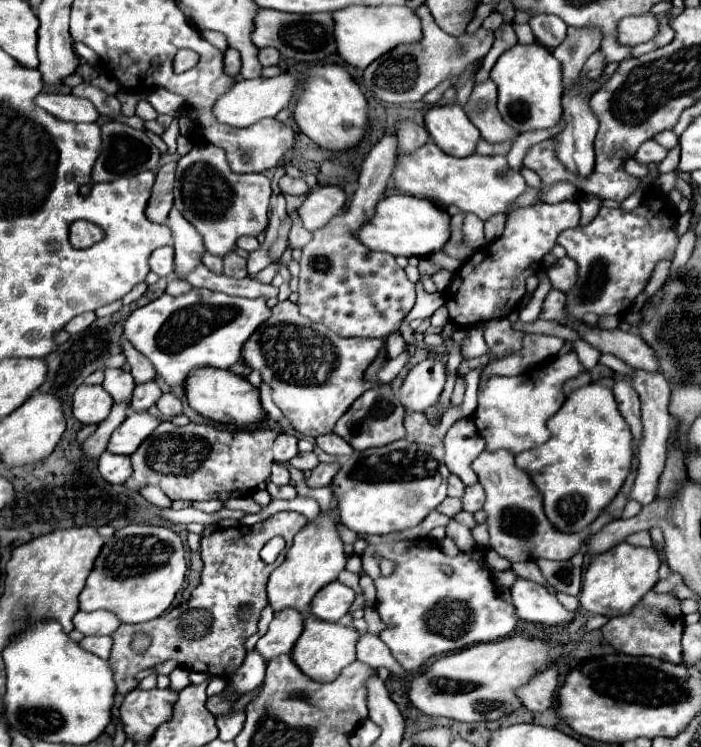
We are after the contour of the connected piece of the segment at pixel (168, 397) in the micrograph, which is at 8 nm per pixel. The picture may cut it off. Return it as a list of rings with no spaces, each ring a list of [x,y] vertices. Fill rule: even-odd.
[[[163,393],[157,401],[157,409],[165,415],[165,417],[175,417],[179,413],[183,413],[183,407],[181,407],[181,401],[173,395],[173,393]]]

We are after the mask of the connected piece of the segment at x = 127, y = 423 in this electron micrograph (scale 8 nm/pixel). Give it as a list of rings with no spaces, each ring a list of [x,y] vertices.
[[[147,411],[129,413],[127,419],[113,431],[109,445],[107,445],[107,451],[119,453],[119,455],[131,455],[141,445],[141,441],[153,433],[153,429],[159,423],[161,421],[153,415],[149,415]]]

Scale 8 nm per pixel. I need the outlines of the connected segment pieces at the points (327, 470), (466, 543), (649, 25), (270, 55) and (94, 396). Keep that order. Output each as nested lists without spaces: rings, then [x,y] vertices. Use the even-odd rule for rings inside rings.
[[[333,463],[333,465],[317,465],[315,469],[313,469],[313,473],[311,473],[311,477],[305,481],[307,483],[307,487],[329,487],[331,485],[331,481],[333,481],[333,477],[335,477],[335,473],[339,471],[339,465],[337,463]]]
[[[449,521],[447,525],[447,537],[451,537],[455,541],[455,545],[459,547],[459,551],[475,551],[475,539],[471,537],[471,531],[467,527],[461,527],[457,521]]]
[[[645,13],[639,17],[625,17],[617,25],[617,41],[625,47],[633,47],[649,41],[659,31],[659,21],[653,13]]]
[[[265,47],[265,49],[259,49],[259,61],[261,61],[261,65],[277,65],[279,63],[279,59],[281,59],[281,55],[279,55],[279,51],[275,51],[273,47]]]
[[[81,385],[73,395],[73,415],[83,425],[97,425],[107,419],[113,407],[111,395],[101,385]]]

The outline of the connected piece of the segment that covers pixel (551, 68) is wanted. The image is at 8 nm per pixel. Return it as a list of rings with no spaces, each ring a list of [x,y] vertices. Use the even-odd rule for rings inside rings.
[[[517,43],[497,59],[489,77],[497,85],[501,117],[519,133],[531,129],[549,129],[559,123],[563,95],[561,63],[543,45]]]

